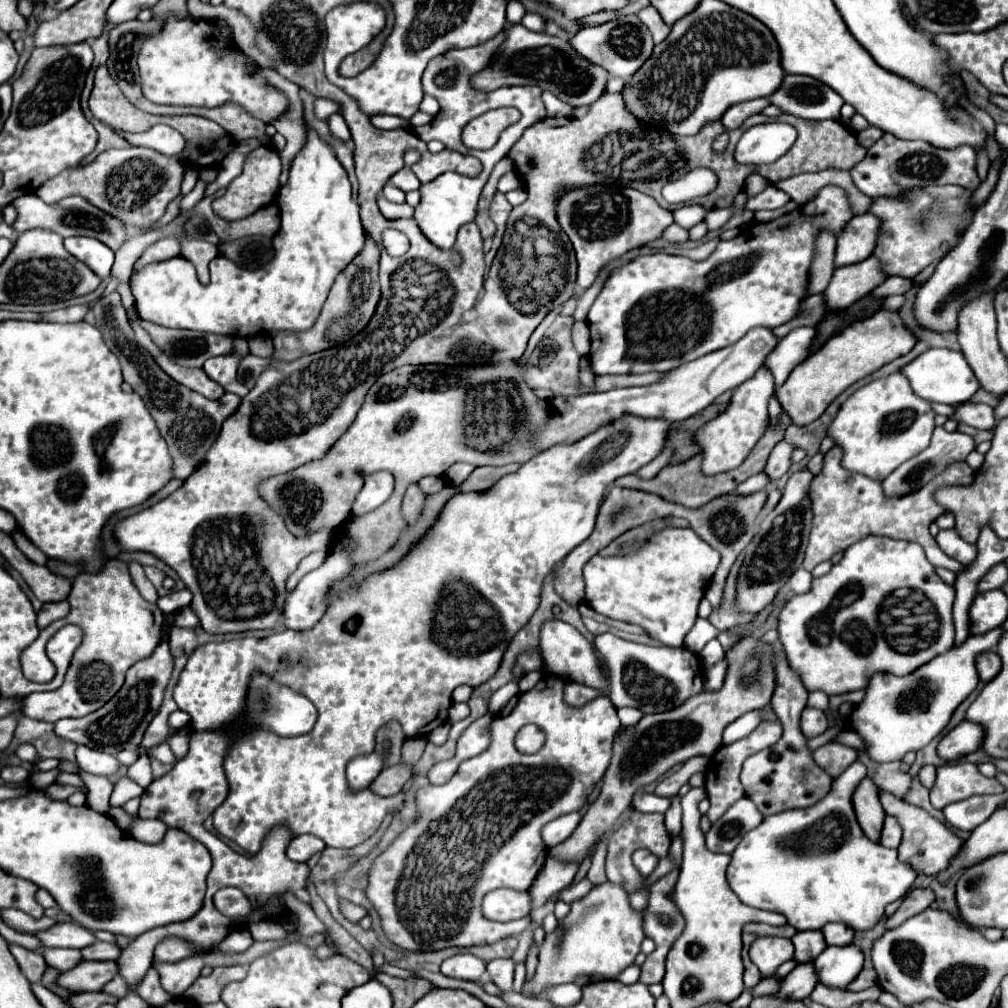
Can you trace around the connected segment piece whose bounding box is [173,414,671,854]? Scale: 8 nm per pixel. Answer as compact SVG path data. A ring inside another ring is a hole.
M625 414L621 418L615 418L615 422L607 422L603 426L599 426L599 430L583 436L583 440L579 442L573 442L573 444L557 444L557 446L551 446L551 450L543 450L541 454L537 454L535 458L531 458L527 464L523 464L517 472L513 474L507 474L503 476L491 490L487 492L461 492L457 496L453 496L445 510L441 512L437 524L429 530L429 534L407 554L407 558L397 564L395 568L391 570L385 570L381 574L373 574L369 576L361 588L357 590L359 594L343 594L343 596L337 596L337 592L331 592L331 606L327 610L327 614L319 620L319 624L311 630L303 630L303 632L295 632L295 630L285 630L285 632L279 632L279 634L271 634L266 636L263 632L266 630L255 630L246 631L242 633L224 634L223 639L218 638L218 641L209 642L209 644L203 644L195 650L195 654L191 654L185 670L181 672L179 676L179 682L175 686L175 692L173 692L173 698L179 706L179 710L187 712L191 718L193 718L193 730L217 730L217 728L223 728L227 724L231 724L233 720L237 720L237 716L243 712L243 702L245 702L245 694L247 694L247 686L249 686L249 678L251 674L255 672L265 672L269 676L273 676L277 682L283 682L287 684L289 688L297 690L299 694L305 694L313 704L315 708L319 710L319 718L313 726L313 730L309 734L303 734L299 738L281 738L277 734L271 734L269 730L255 730L255 732L249 732L245 736L241 736L237 740L237 744L229 750L227 758L225 758L225 774L227 774L227 780L229 780L229 796L227 800L213 812L213 826L219 834L223 834L225 838L237 842L245 852L249 854L257 854L261 850L261 844L265 840L265 836L269 834L271 828L283 824L291 830L293 836L301 836L301 834L315 834L319 836L327 846L331 848L355 848L357 844L365 842L367 838L371 838L383 818L391 812L391 814L397 814L403 806L405 806L405 796L403 794L395 794L395 796L381 797L368 788L364 791L353 792L347 784L347 778L345 778L345 766L351 758L355 756L361 756L361 754L369 754L373 750L373 744L375 744L375 732L389 720L397 720L407 738L415 738L415 736L427 736L433 728L441 726L445 720L447 720L447 710L451 706L451 692L461 686L461 684L469 684L469 686L479 686L481 682L487 682L499 668L501 664L501 656L507 648L507 644L511 642L511 638L529 622L529 618L533 616L533 612L537 610L539 606L539 590L541 590L541 584L545 580L545 576L553 570L555 562L563 560L575 546L579 546L591 532L593 532L593 526L595 526L595 518L597 518L597 510L599 510L599 502L607 490L607 486L611 482L615 482L619 476L625 476L625 474L633 474L637 472L639 468L643 468L645 464L649 464L653 458L657 458L665 444L667 444L667 432L669 432L669 426L671 422L663 420L663 418L639 418L639 416L631 416L631 414ZM349 618L363 618L357 626L357 630L353 634L349 634L345 630L345 622Z

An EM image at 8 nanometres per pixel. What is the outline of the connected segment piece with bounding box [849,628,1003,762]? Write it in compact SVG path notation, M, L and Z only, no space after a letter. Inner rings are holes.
M995 628L981 636L969 636L963 646L953 646L947 654L933 658L921 670L909 676L897 678L891 674L875 674L867 686L865 700L855 706L849 728L853 728L867 744L867 754L875 762L903 760L907 752L917 752L925 748L951 720L957 706L975 690L979 674L975 668L975 658L981 652L993 650L1001 638L1003 630ZM907 704L915 708L907 710Z

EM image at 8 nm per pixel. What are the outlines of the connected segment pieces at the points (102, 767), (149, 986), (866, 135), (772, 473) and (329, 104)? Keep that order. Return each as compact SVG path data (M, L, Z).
M77 746L77 764L79 768L91 768L91 772L97 776L111 776L121 768L115 756L91 750L89 746Z
M149 968L149 972L143 976L143 980L137 984L135 992L149 1004L159 1006L159 974L155 968Z
M869 126L869 128L861 130L861 132L857 132L857 142L861 142L863 148L871 148L881 136L883 136L883 130L879 130L875 126Z
M785 440L779 442L779 444L773 448L773 452L771 452L769 460L767 460L767 466L765 466L765 474L767 474L771 480L781 478L781 476L789 470L789 466L791 466L791 454L793 454L795 448L797 448L797 446L789 444L789 442L785 442Z
M317 98L315 100L315 114L317 114L317 118L327 118L327 116L331 116L337 110L341 110L341 106L337 102L329 100L329 98Z

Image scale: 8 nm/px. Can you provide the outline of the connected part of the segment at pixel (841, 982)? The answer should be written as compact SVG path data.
M827 946L815 960L819 982L845 990L845 986L863 968L863 952L859 946Z

